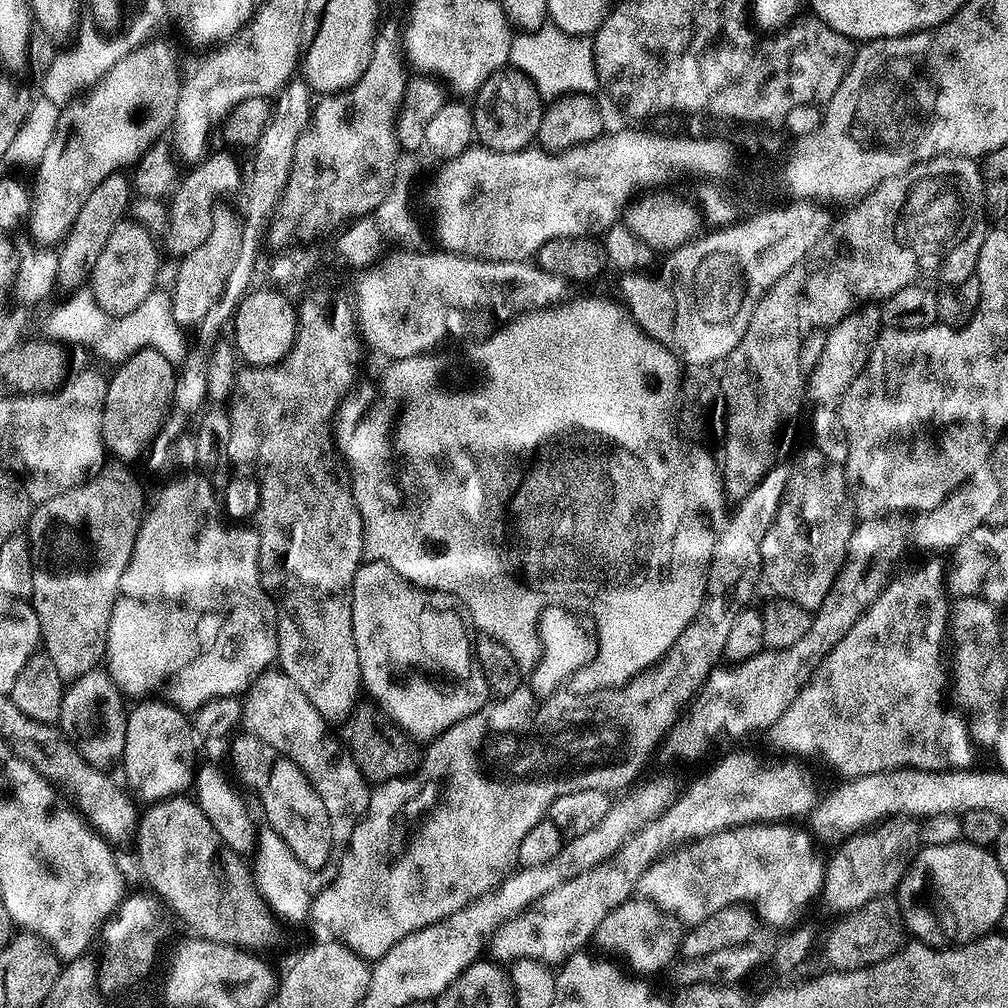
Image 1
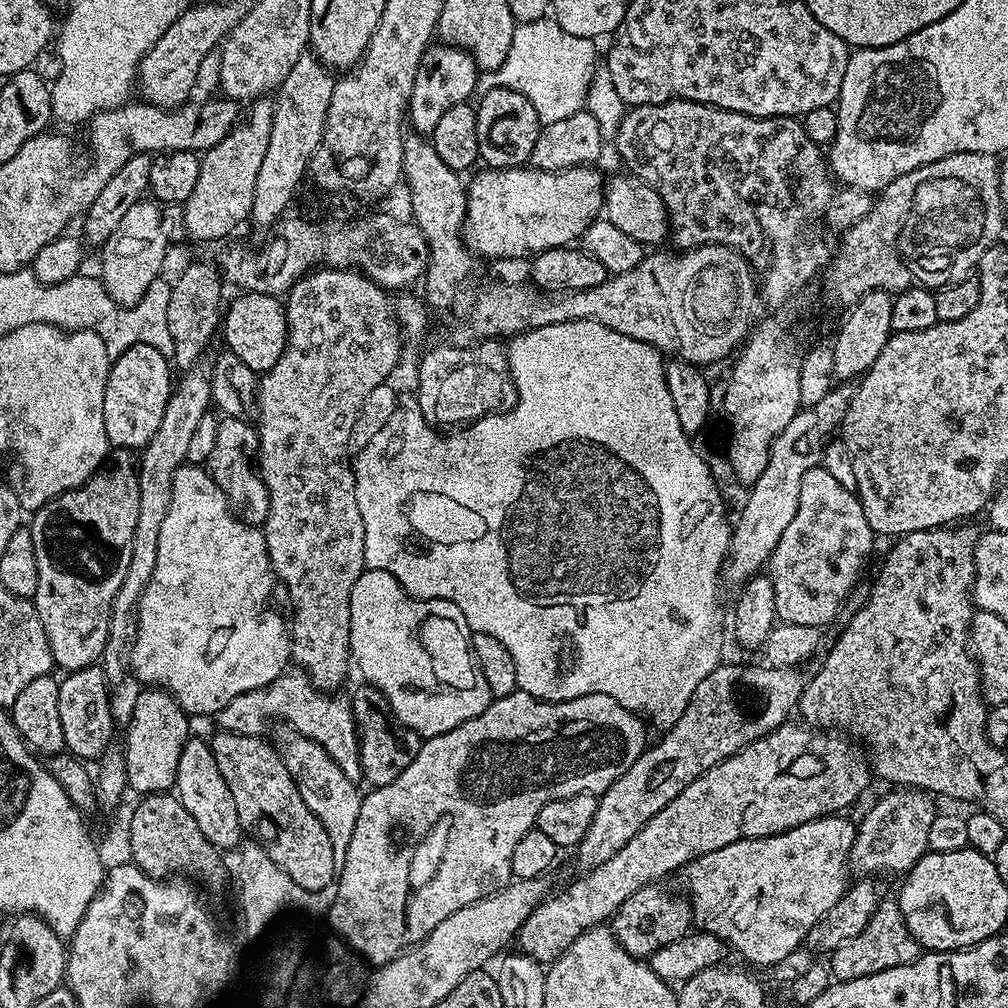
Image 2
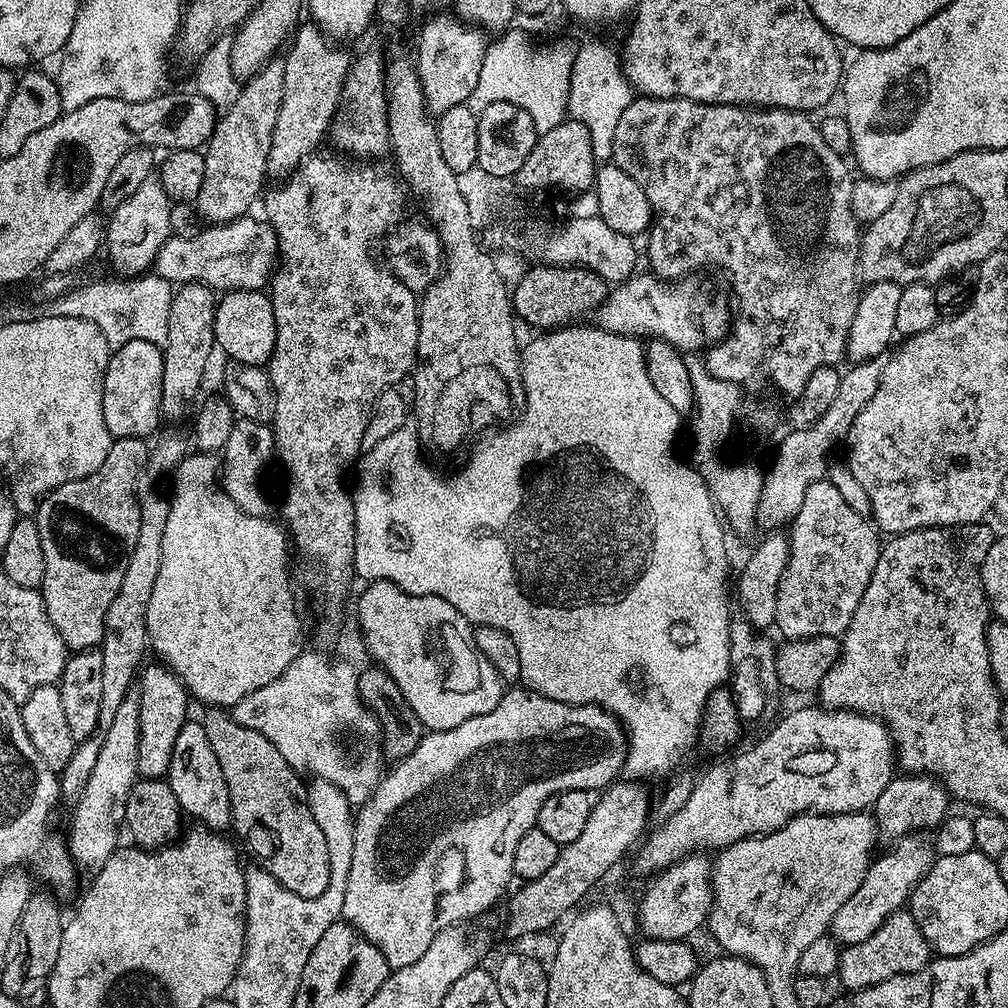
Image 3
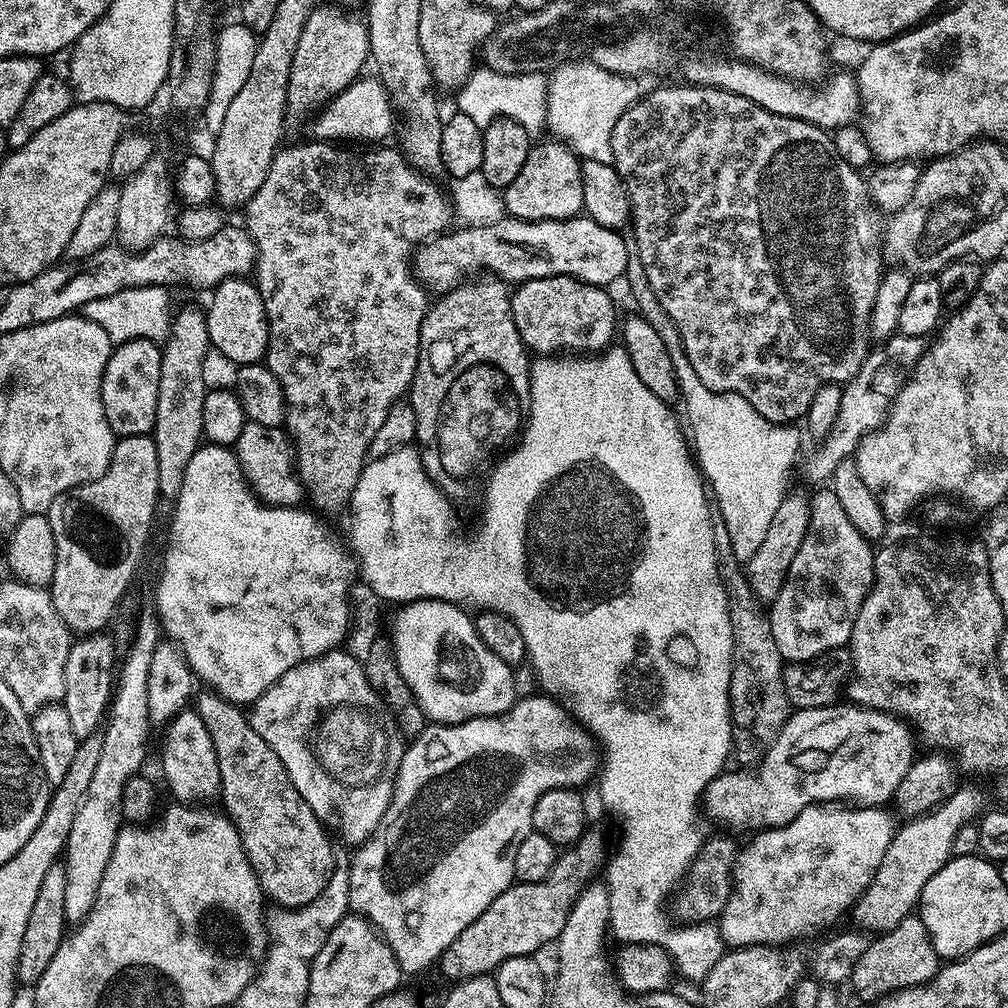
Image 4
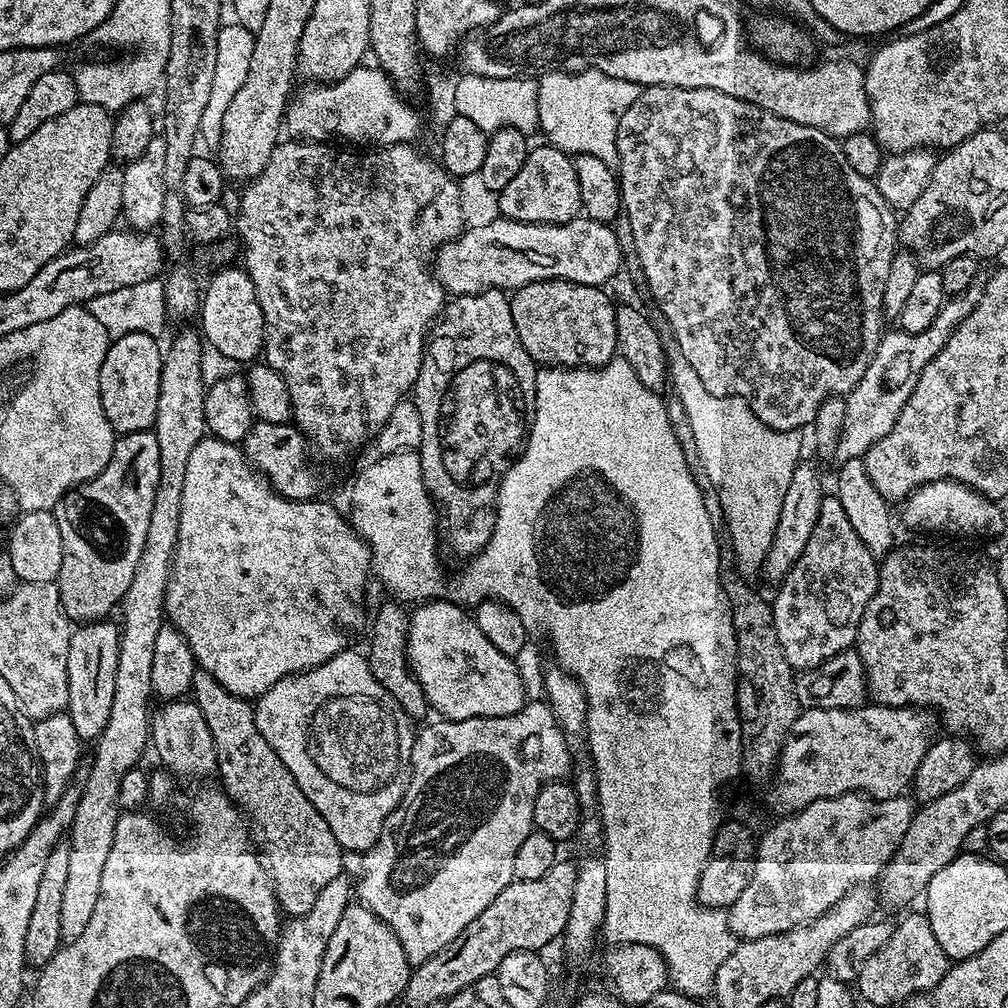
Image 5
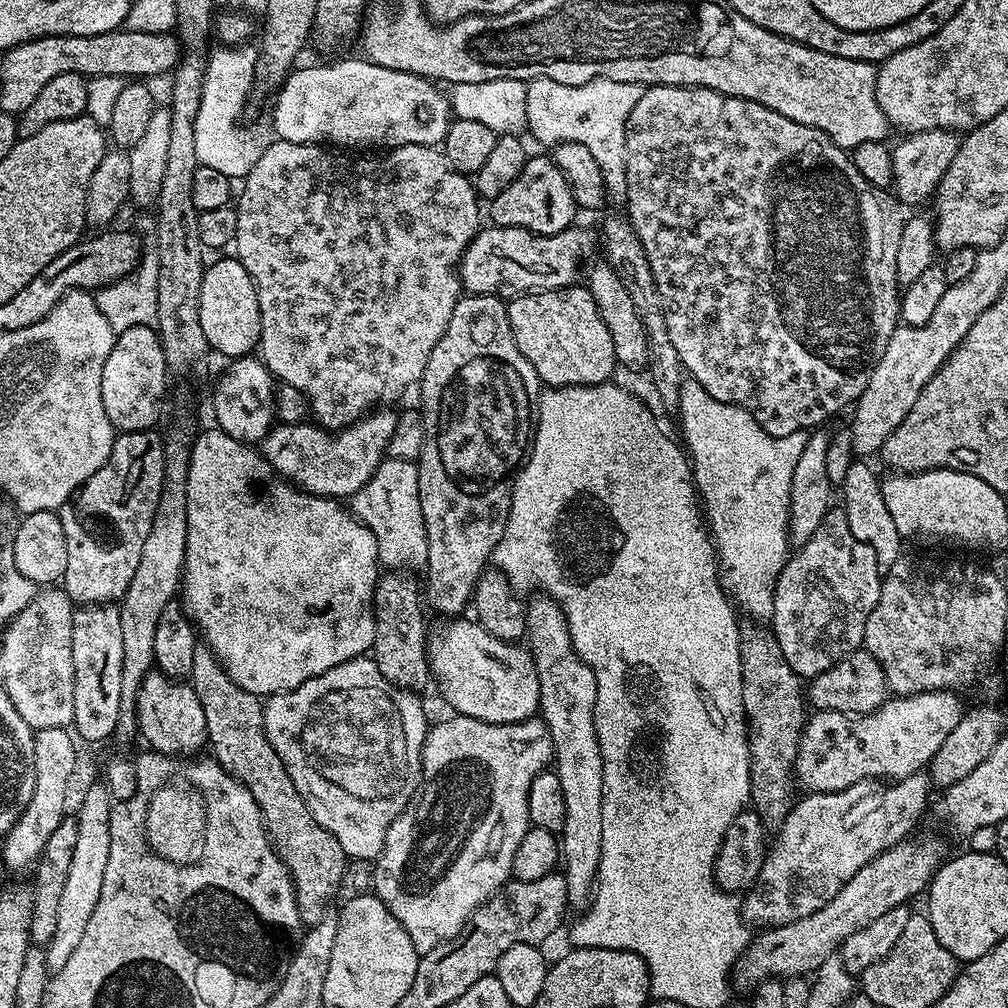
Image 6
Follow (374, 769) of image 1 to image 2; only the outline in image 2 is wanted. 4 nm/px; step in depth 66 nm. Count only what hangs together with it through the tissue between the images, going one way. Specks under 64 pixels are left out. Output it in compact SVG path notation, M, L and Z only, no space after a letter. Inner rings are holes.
M360 682L350 695L350 703L356 719L356 732L360 736L360 771L363 779L368 779L372 786L394 782L394 778L398 778L398 774L414 762L422 737L390 715L392 707L386 694L372 684Z

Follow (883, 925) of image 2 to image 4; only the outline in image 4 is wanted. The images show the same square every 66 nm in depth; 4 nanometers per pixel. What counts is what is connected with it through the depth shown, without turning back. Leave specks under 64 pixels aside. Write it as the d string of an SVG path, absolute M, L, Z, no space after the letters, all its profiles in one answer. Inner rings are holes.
M913 914L902 918L898 926L889 932L881 932L875 938L869 939L866 950L862 950L862 958L852 971L850 987L861 996L865 1002L881 1000L899 988L909 988L925 984L934 978L942 967L940 955L934 950L934 942L930 942L930 934L919 915Z

